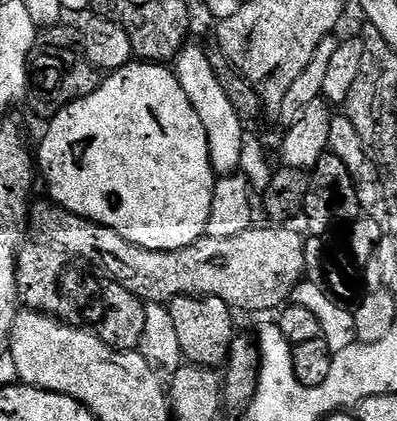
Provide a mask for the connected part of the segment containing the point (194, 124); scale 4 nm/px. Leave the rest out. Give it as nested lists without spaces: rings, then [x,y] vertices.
[[[130,63],[121,69],[112,70],[96,91],[52,114],[49,123],[41,137],[41,146],[36,146],[35,161],[39,166],[40,176],[41,173],[45,176],[45,185],[49,188],[48,196],[54,203],[103,227],[111,227],[111,231],[119,231],[123,239],[139,247],[147,247],[151,251],[179,251],[183,247],[191,247],[191,243],[206,236],[205,228],[211,215],[211,199],[215,184],[207,131],[203,131],[203,122],[199,120],[199,115],[195,115],[195,107],[191,107],[191,99],[187,99],[183,87],[179,87],[179,79],[172,68],[161,63]]]

